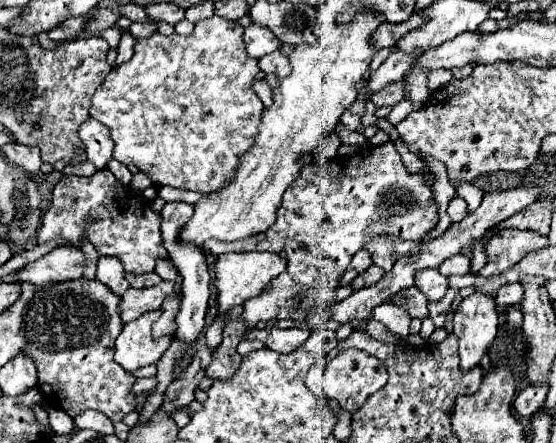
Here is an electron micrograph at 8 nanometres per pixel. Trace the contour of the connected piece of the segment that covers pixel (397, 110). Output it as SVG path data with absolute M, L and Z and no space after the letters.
M401 101L392 107L392 111L387 116L387 120L392 125L396 126L399 122L405 119L412 111L422 108L423 103Z

